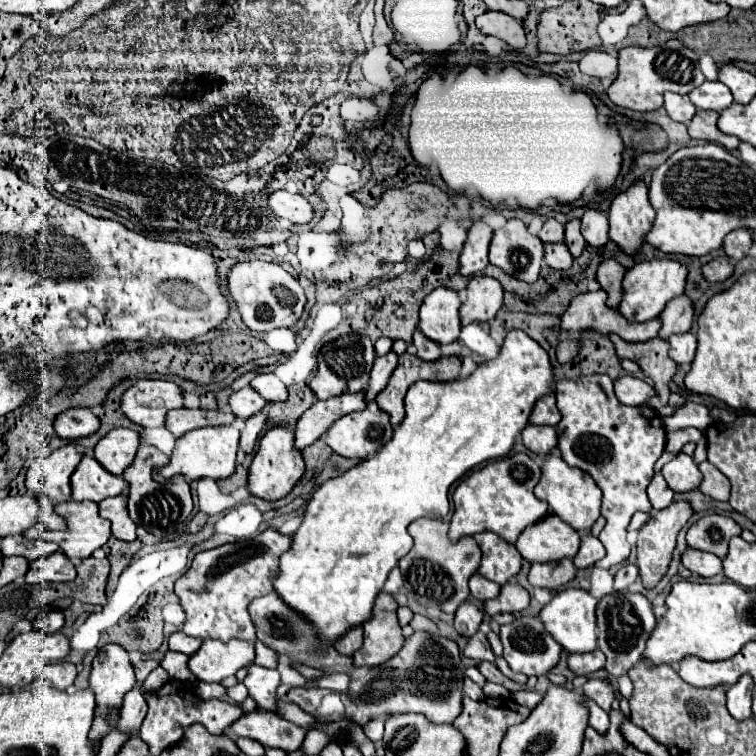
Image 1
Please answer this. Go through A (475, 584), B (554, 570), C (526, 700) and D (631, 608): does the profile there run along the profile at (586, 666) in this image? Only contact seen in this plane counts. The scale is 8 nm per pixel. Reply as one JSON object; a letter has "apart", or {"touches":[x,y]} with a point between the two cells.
{"A":"apart","B":"apart","C":"apart","D":{"touches":[604,655]}}

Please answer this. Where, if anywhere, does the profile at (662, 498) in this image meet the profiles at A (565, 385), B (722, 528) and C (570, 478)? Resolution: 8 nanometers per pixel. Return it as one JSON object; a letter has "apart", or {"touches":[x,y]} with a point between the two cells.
{"A":{"touches":[647,493]},"B":"apart","C":"apart"}

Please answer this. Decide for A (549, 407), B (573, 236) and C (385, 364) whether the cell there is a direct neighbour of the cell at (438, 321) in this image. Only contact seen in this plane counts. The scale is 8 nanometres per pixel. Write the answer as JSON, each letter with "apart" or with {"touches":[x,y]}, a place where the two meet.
{"A":"apart","B":"apart","C":"apart"}

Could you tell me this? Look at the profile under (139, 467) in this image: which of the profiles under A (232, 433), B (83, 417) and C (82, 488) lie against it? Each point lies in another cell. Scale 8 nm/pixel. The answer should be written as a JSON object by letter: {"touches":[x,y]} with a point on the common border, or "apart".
{"A":{"touches":[177,475]},"B":"apart","C":{"touches":[127,482]}}

